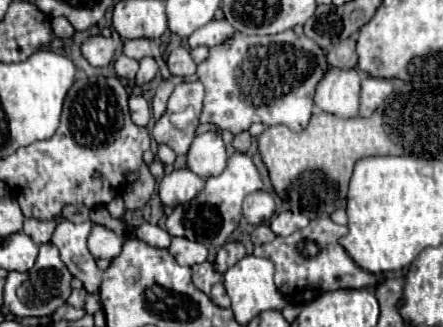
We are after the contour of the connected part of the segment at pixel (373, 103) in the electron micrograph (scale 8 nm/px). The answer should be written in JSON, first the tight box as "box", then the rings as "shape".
{"box":[361,77,393,117],"shape":[[[365,77],[361,81],[361,117],[371,117],[371,113],[393,93],[393,85],[387,79]]]}

